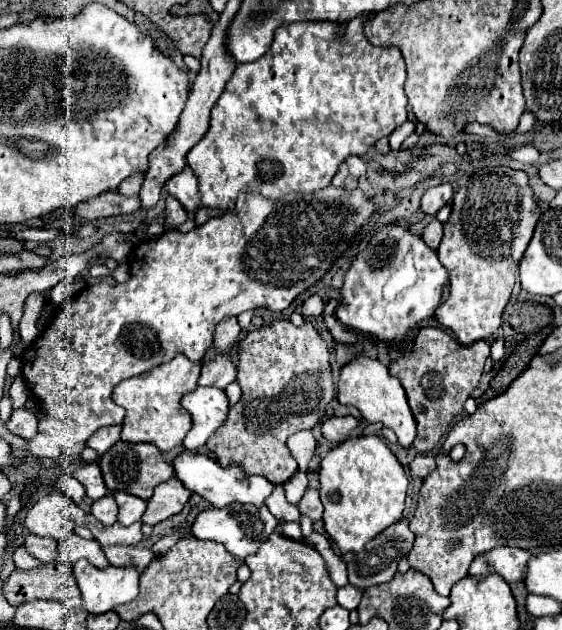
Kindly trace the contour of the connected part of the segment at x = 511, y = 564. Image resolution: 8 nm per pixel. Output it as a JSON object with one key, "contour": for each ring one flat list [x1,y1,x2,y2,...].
{"contour":[[502,547,502,549,492,549,470,565,470,575,490,575,498,573,506,583,524,583,526,581,526,569,528,561,534,555,524,549,514,549,514,547]]}

